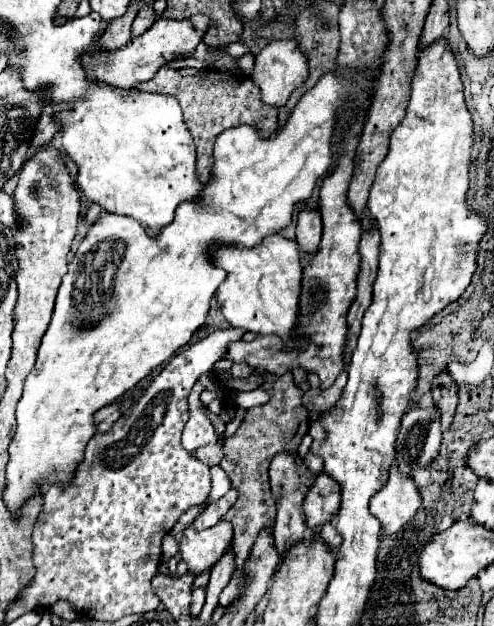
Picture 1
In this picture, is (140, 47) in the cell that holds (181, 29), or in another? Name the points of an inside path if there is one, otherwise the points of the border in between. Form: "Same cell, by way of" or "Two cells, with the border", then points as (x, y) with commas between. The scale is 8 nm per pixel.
Same cell, by way of (143, 52)

